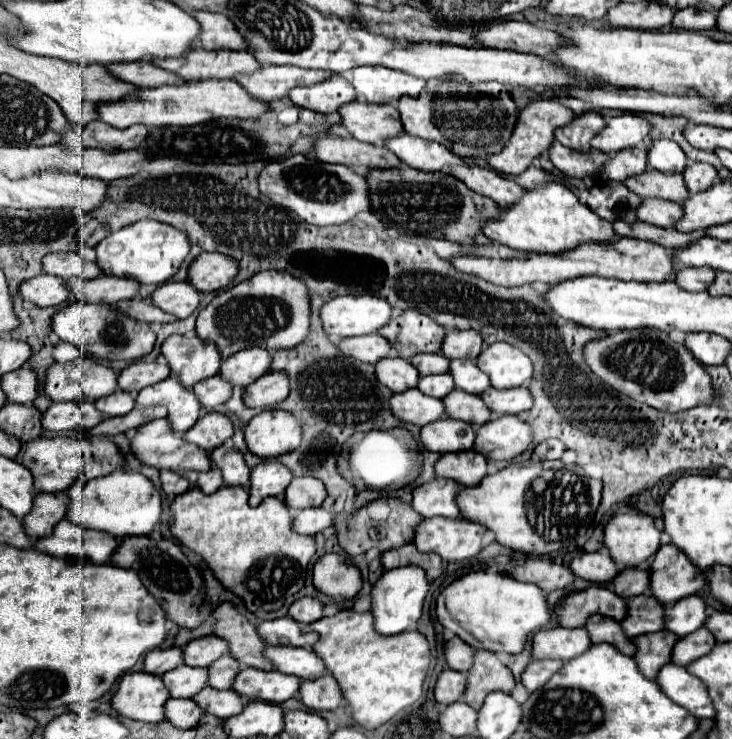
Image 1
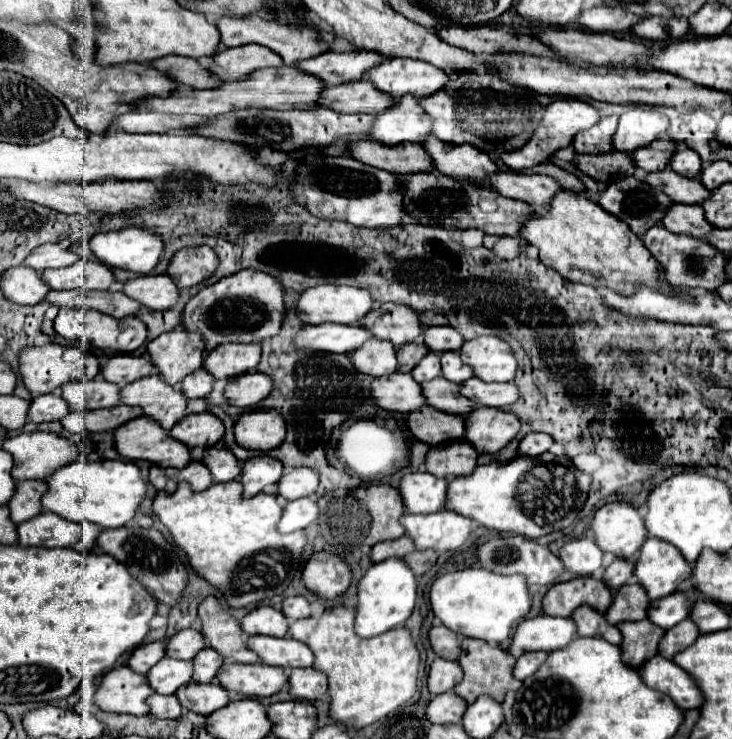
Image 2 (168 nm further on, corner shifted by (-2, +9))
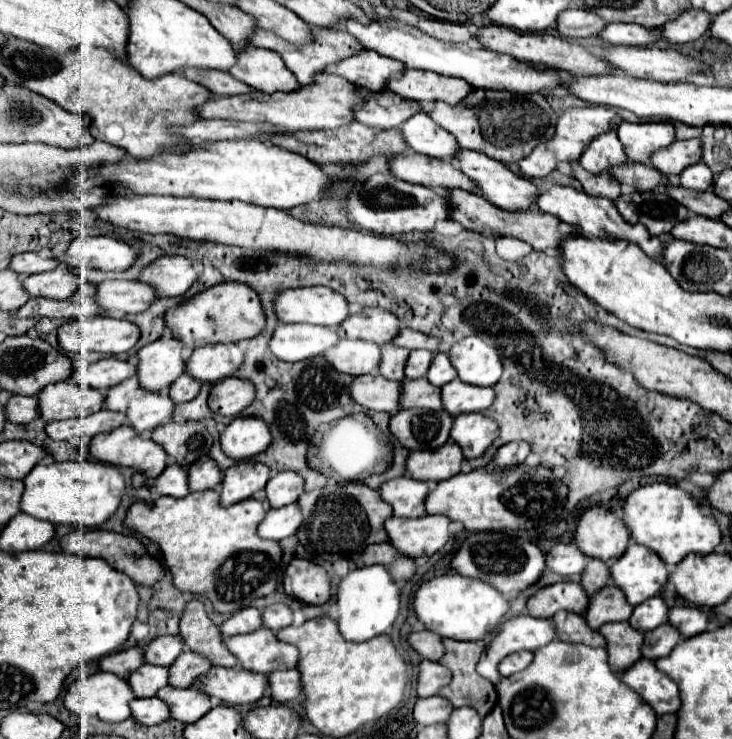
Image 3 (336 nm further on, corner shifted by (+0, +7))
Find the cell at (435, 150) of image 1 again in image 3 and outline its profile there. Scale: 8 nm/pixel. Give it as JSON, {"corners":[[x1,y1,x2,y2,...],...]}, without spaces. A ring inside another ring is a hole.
{"corners":[[462,149,458,151,450,163,454,163,456,169,464,171,464,175,468,175,472,181,474,181,474,193,486,197,490,203,502,207,502,209,508,209,508,211,526,211,532,207,534,203,534,195,536,195,536,185,516,173,512,173,506,165,502,165,500,161,488,157,488,155,480,155,478,151,468,151,468,149]]}

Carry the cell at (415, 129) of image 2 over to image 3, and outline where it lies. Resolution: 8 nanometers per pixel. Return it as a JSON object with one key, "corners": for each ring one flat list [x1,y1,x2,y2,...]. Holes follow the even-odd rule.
{"corners":[[418,111,402,125,402,135,406,145,420,155,450,159,456,151,460,151,456,139,446,129,436,125,424,111]]}

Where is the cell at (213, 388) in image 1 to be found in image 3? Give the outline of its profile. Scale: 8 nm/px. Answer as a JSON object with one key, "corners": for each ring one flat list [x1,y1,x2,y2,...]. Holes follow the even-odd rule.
{"corners":[[180,375,172,385,170,385,170,399,174,403,184,403,184,401,192,401,198,393,200,393,202,383,192,379,190,375]]}

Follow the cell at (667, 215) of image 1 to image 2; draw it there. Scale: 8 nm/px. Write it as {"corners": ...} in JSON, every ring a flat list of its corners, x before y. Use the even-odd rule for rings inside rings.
{"corners":[[682,203,670,207,670,213,666,213,666,217,662,219,662,225,672,233,684,233,692,237,704,237,712,229,700,205,682,205]]}

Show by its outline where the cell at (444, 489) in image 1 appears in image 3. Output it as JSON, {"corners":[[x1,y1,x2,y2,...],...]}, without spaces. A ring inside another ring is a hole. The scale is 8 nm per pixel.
{"corners":[[408,475,390,479,380,487,382,499,394,507,396,517,426,515,424,501,426,501,428,493,430,493,430,487,426,481,418,481]]}

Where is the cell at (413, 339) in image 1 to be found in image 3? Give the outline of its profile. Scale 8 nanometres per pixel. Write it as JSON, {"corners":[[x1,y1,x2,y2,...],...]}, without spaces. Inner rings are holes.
{"corners":[[366,307,356,315,350,315,340,325,340,335,344,339,366,339,378,345,390,343,400,333,400,321,394,313,380,307]]}

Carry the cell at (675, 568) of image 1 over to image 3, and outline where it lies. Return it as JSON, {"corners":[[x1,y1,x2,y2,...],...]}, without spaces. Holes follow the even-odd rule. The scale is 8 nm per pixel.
{"corners":[[630,543,628,551,610,565,614,583,624,591,630,605,640,605,656,597,668,581,666,563,648,547]]}

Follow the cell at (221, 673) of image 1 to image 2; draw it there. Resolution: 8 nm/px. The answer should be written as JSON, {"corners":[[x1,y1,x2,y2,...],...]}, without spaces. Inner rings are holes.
{"corners":[[204,647,192,659,192,665,194,665,192,681,196,681,196,683,210,683,216,677,216,671,220,669,222,663,224,663,224,657,222,655,218,655,210,647]]}

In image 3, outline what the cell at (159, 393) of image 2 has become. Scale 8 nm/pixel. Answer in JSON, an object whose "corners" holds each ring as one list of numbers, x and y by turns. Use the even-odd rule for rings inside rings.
{"corners":[[130,377,108,389,106,407,110,411,124,411,128,423,138,433,152,431,168,423,174,413,174,401,166,393,156,393,140,387,138,377]]}

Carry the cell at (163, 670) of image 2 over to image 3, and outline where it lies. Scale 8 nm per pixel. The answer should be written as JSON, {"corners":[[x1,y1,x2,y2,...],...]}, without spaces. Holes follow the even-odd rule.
{"corners":[[146,663,128,677,128,683,136,697,154,697,162,687,168,685,168,667]]}

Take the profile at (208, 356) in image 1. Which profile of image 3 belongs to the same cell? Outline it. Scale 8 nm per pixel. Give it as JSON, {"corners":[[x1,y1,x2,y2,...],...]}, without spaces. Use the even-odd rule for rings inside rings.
{"corners":[[166,331,160,339,144,345,138,351,138,379,148,391,164,391,180,375,186,373,186,361,182,355,184,343]]}

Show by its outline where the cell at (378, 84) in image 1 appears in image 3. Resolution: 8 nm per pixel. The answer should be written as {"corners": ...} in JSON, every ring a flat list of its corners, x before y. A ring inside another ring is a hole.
{"corners":[[404,69,400,77,388,79,386,87,404,99,446,101,452,105,462,101,470,91,470,85,464,79,446,77,424,69]]}

